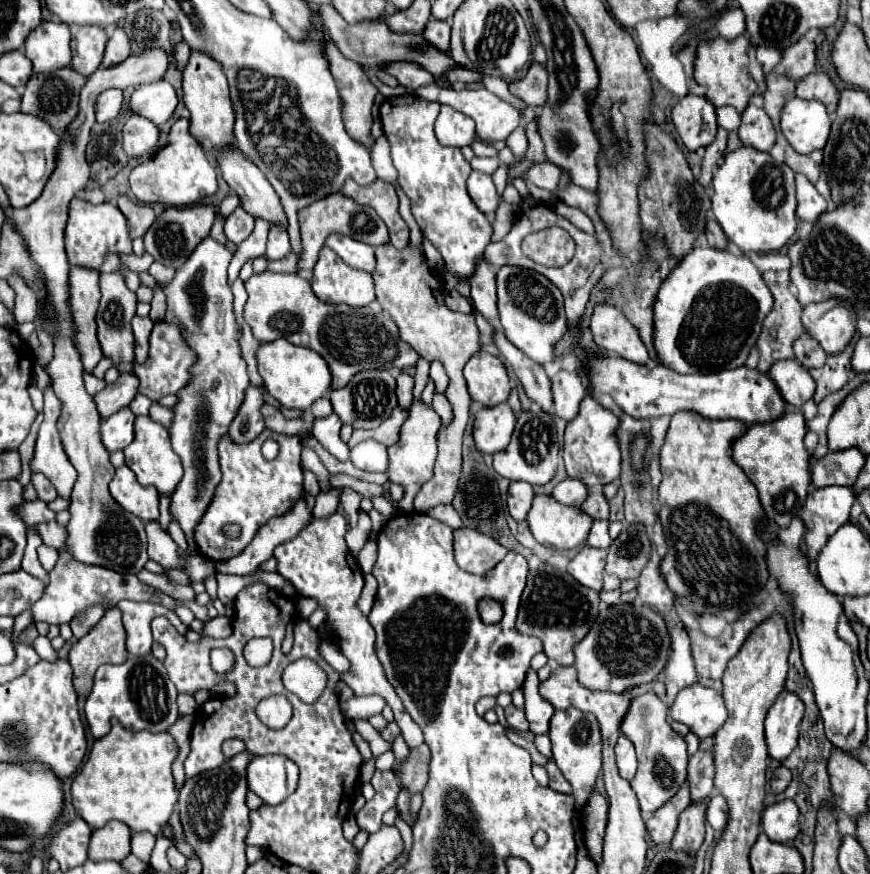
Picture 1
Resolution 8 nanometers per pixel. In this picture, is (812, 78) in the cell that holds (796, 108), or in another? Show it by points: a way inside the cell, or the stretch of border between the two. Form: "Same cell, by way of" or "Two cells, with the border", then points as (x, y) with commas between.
Two cells, with the border (796, 96), (799, 97), (799, 99), (821, 101), (821, 103), (825, 104), (825, 107), (827, 108), (827, 113), (829, 113), (830, 116), (832, 116)

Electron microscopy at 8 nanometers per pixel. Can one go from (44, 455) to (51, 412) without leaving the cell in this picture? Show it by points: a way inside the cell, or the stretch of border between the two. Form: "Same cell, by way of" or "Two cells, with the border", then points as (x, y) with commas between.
Same cell, by way of (46, 434)

